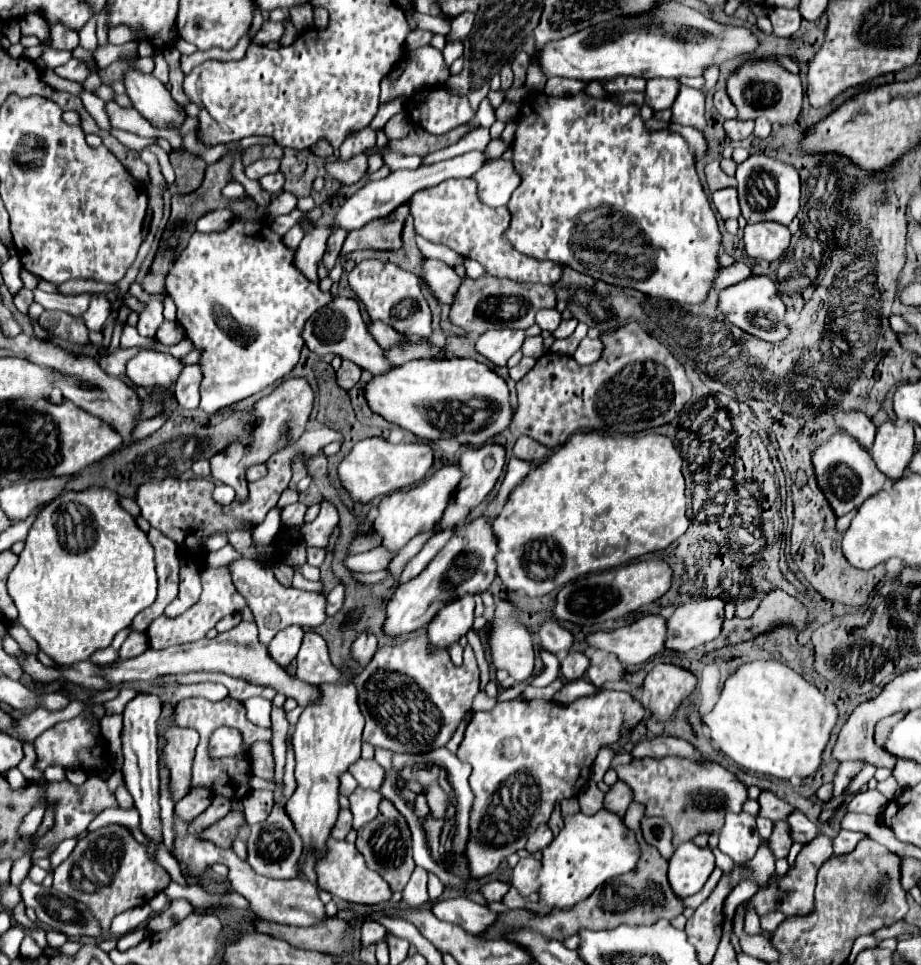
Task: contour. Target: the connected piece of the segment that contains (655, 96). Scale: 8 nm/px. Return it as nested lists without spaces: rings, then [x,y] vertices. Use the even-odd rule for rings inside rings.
[[[650,79],[646,85],[646,99],[644,103],[652,107],[654,111],[670,109],[676,95],[678,95],[680,83],[676,79]]]

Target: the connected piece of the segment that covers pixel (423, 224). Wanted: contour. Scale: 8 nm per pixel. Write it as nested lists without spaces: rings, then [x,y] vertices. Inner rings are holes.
[[[450,179],[446,183],[440,183],[438,187],[432,187],[432,189],[426,189],[426,191],[418,191],[418,193],[414,193],[410,197],[408,207],[410,207],[410,215],[414,219],[416,233],[420,233],[424,239],[428,239],[432,243],[442,243],[442,245],[454,249],[464,259],[478,261],[486,269],[486,273],[492,275],[492,277],[510,279],[510,281],[518,281],[518,283],[546,283],[546,285],[554,285],[562,277],[562,265],[558,265],[554,261],[530,259],[530,257],[518,253],[510,245],[510,241],[504,237],[504,231],[510,225],[510,211],[506,207],[488,207],[488,205],[484,205],[478,199],[476,181],[474,179]]]

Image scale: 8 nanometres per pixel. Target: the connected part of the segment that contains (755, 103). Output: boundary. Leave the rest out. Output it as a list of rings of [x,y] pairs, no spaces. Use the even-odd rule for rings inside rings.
[[[748,59],[738,69],[734,69],[726,79],[726,93],[738,109],[738,119],[758,119],[760,115],[770,121],[778,121],[780,125],[794,123],[800,109],[804,87],[798,75],[788,73],[784,67],[768,61],[768,59]]]

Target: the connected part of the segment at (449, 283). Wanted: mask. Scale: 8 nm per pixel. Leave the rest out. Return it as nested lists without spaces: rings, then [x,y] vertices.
[[[424,257],[422,261],[422,273],[420,279],[428,285],[432,297],[440,305],[452,305],[456,291],[460,287],[460,277],[454,273],[454,269],[438,259],[428,259]]]

